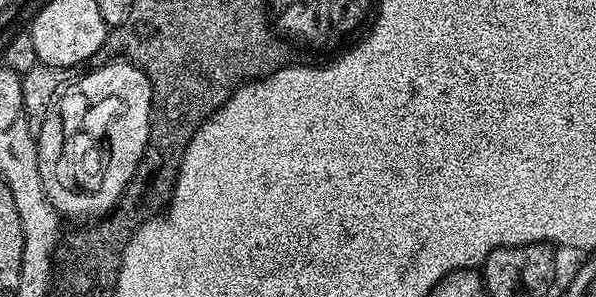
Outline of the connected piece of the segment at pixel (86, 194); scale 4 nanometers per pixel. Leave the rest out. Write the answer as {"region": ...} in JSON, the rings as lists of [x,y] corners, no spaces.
{"region":[[[112,60],[109,66],[100,66],[97,70],[89,72],[85,78],[80,78],[77,82],[73,81],[67,92],[56,103],[55,110],[50,112],[50,116],[46,120],[46,124],[42,124],[42,132],[38,135],[38,172],[42,176],[42,184],[46,196],[50,200],[50,204],[55,208],[61,216],[68,218],[92,218],[88,220],[96,220],[101,216],[107,215],[114,204],[116,194],[119,194],[120,186],[127,185],[125,178],[131,173],[131,161],[135,159],[135,155],[140,153],[140,147],[144,144],[144,135],[146,128],[152,124],[152,85],[147,77],[141,77],[138,68],[133,66],[131,62],[123,60]]]}

